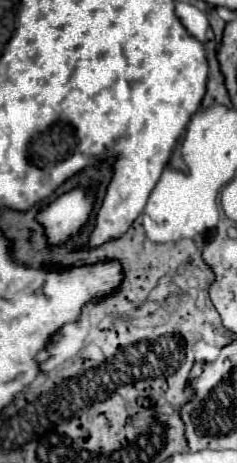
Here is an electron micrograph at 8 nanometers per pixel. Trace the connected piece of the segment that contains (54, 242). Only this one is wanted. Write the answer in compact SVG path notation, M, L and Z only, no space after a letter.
M77 186L51 204L43 206L35 220L45 228L49 246L63 246L71 236L77 236L87 224L95 206L95 192L91 188Z

